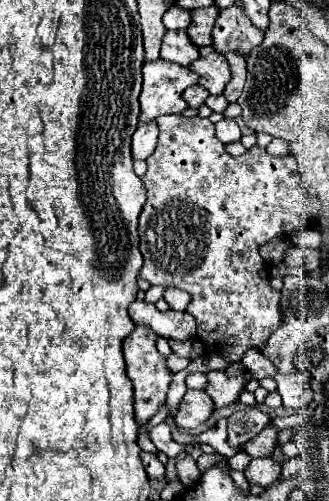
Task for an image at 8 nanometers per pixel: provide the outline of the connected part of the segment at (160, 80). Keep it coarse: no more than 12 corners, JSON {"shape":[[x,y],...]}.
{"shape":[[142,65],[140,121],[182,113],[182,91],[198,83],[188,67]]}

